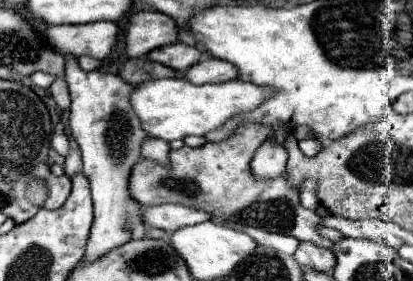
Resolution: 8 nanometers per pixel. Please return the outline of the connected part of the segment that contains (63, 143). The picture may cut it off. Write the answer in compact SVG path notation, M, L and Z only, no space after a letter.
M53 133L51 136L51 147L60 155L66 157L70 152L69 139L66 133Z

